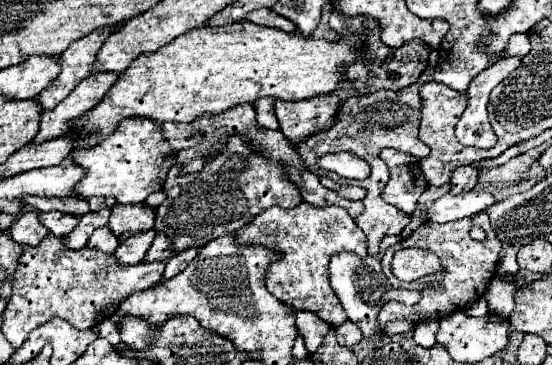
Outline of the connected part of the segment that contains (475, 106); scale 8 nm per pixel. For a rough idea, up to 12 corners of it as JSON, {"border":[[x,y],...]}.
{"border":[[505,57],[469,85],[469,105],[455,127],[463,145],[489,149],[489,93],[521,57]]}

